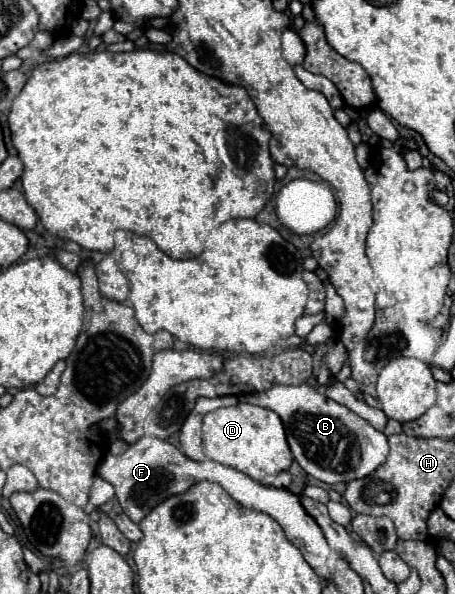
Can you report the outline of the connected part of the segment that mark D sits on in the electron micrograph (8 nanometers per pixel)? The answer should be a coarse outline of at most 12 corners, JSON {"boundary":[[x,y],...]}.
{"boundary":[[251,403],[203,417],[203,453],[257,481],[293,461],[279,415]]}

